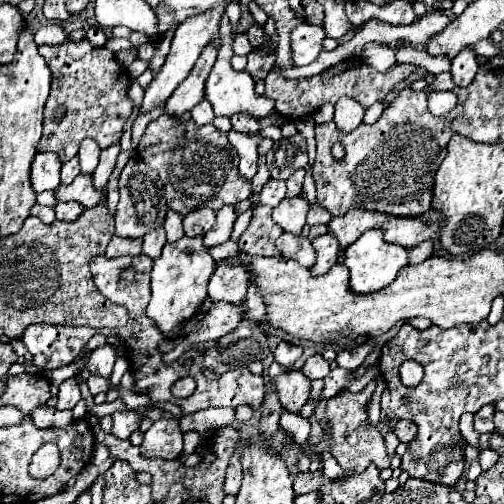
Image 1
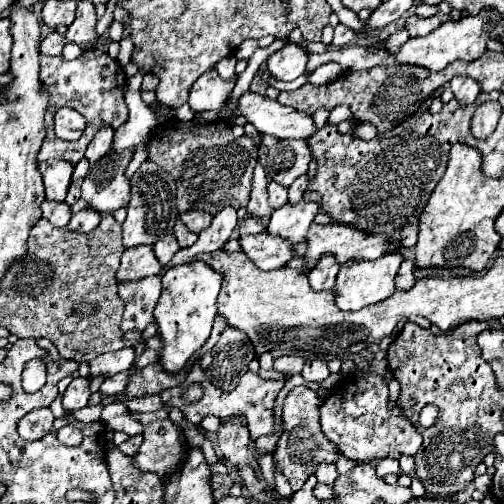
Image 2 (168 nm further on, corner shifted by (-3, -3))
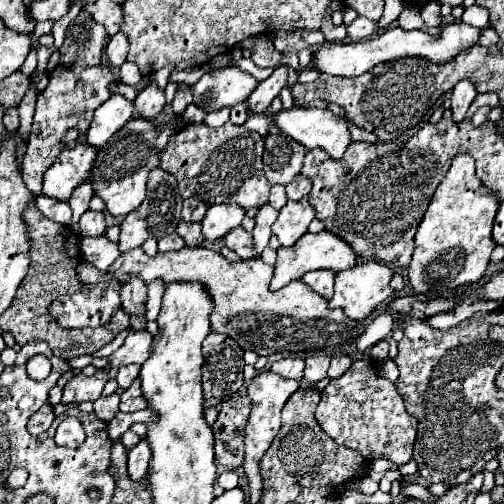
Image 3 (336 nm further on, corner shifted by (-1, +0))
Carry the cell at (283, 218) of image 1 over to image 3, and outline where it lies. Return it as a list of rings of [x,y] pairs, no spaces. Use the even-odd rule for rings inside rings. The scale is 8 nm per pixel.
[[[307,197],[299,201],[289,201],[279,211],[279,219],[273,225],[273,235],[281,241],[283,247],[293,247],[299,241],[299,237],[307,233],[307,227],[313,219],[315,219],[315,213]]]

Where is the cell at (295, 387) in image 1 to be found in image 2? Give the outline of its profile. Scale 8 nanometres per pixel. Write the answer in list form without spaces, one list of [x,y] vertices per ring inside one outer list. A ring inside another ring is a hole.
[[[307,386],[293,388],[283,404],[283,434],[277,442],[277,448],[273,452],[275,464],[281,468],[281,472],[287,476],[291,490],[299,490],[305,480],[315,472],[315,466],[319,462],[335,462],[339,450],[331,440],[325,438],[319,426],[319,398],[317,394]]]

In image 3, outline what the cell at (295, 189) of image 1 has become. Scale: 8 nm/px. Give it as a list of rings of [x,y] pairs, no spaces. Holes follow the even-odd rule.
[[[297,175],[291,183],[285,185],[285,189],[287,189],[287,197],[291,201],[299,201],[301,197],[309,195],[309,191],[311,191],[311,179],[305,177],[305,175]]]

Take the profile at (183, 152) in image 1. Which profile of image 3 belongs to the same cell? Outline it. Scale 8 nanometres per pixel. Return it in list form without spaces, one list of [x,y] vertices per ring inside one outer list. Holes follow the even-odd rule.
[[[227,121],[219,129],[203,123],[189,123],[171,135],[161,155],[161,169],[175,175],[183,199],[189,195],[201,197],[207,205],[235,203],[243,209],[261,207],[269,199],[269,181],[263,175],[263,137],[247,127]]]

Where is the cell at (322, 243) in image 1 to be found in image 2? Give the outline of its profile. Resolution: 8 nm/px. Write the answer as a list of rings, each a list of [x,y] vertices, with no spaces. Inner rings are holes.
[[[323,254],[319,262],[307,272],[311,288],[315,290],[331,290],[335,286],[335,278],[339,272],[339,264],[333,254]]]

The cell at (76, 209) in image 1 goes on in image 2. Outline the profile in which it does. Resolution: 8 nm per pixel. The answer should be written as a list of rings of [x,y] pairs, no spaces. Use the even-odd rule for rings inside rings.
[[[81,210],[77,214],[71,216],[67,228],[71,228],[73,232],[91,232],[101,220],[101,214],[95,210]]]

